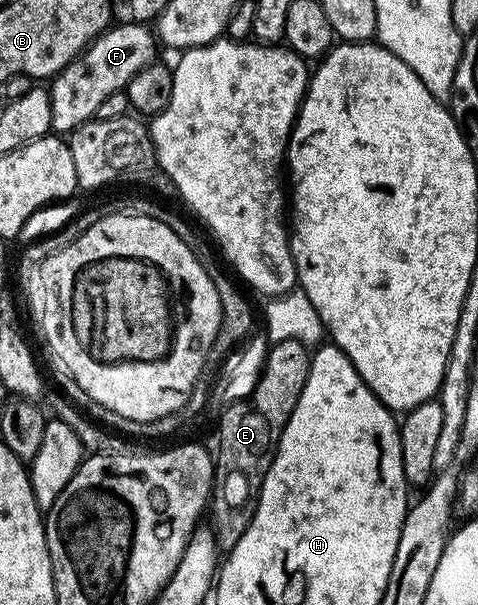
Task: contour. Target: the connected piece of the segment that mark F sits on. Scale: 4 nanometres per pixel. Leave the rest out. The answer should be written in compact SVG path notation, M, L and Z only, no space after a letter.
M126 23L102 32L50 81L51 127L56 133L70 134L87 121L94 120L97 106L101 106L109 94L124 91L129 81L156 59L156 33L146 23Z

